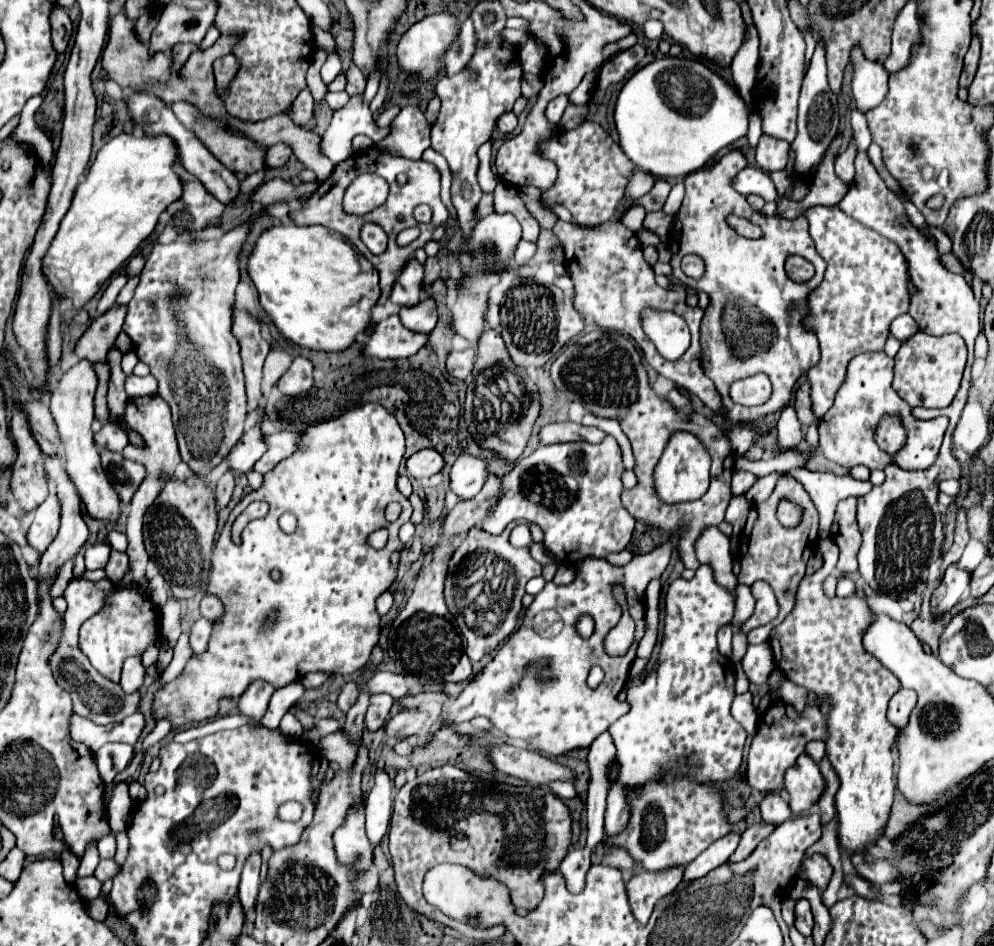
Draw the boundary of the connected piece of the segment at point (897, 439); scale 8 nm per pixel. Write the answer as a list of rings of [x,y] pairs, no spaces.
[[[896,417],[884,419],[884,423],[880,423],[880,427],[876,429],[876,441],[888,453],[896,453],[896,449],[904,445],[904,439],[904,427]]]

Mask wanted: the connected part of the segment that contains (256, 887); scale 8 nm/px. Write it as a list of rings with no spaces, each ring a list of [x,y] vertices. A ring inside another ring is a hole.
[[[252,855],[248,859],[248,863],[244,865],[244,871],[242,871],[242,879],[240,879],[240,889],[238,889],[238,899],[242,903],[242,911],[244,915],[250,913],[256,905],[256,897],[258,897],[258,891],[260,891],[260,879],[258,879],[258,873],[260,873],[260,855]]]

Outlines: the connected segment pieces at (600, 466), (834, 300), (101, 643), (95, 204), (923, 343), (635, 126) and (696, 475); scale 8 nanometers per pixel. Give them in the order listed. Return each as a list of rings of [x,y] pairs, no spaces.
[[[606,435],[600,443],[592,445],[586,441],[580,443],[558,443],[548,447],[538,447],[530,457],[520,459],[510,473],[504,475],[504,489],[496,511],[482,521],[482,529],[498,535],[504,531],[512,519],[526,519],[538,523],[544,529],[544,545],[554,557],[556,563],[572,567],[584,557],[608,557],[610,553],[622,551],[628,547],[636,519],[624,511],[620,503],[622,493],[622,451],[612,435]]]
[[[816,205],[804,215],[810,221],[810,237],[816,243],[816,251],[828,265],[824,281],[808,295],[808,315],[804,317],[806,329],[818,337],[822,351],[820,363],[808,371],[812,409],[822,419],[844,383],[850,359],[860,353],[884,351],[890,323],[898,315],[908,313],[908,263],[894,243],[888,243],[888,239],[844,215],[834,205]]]
[[[116,587],[102,609],[80,627],[80,651],[90,659],[92,667],[110,681],[120,681],[122,663],[130,655],[142,655],[156,639],[160,639],[160,613],[148,593],[132,587]]]
[[[120,133],[98,151],[96,161],[92,163],[84,183],[78,185],[72,207],[62,219],[58,235],[44,257],[46,279],[58,295],[66,295],[74,301],[74,309],[80,309],[100,289],[100,285],[130,259],[138,245],[154,231],[160,213],[182,197],[184,187],[182,177],[174,171],[176,163],[178,149],[168,135],[134,137],[132,133]]]
[[[918,331],[914,337],[902,343],[894,361],[896,365],[892,387],[910,407],[948,407],[960,389],[962,373],[966,367],[966,343],[960,339],[960,335],[932,337],[924,331]]]
[[[664,57],[638,69],[620,89],[614,123],[622,153],[640,169],[658,179],[686,177],[712,159],[722,147],[734,143],[748,133],[748,109],[742,97],[722,77],[710,71],[704,63],[684,57]]]
[[[677,431],[670,437],[659,462],[654,469],[654,491],[664,503],[680,503],[700,499],[708,489],[710,479],[710,455],[704,451],[700,441],[686,431]]]

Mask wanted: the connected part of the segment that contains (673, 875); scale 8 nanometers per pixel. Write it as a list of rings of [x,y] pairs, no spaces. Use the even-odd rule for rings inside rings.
[[[670,867],[664,871],[640,871],[626,883],[628,899],[634,917],[644,925],[650,919],[654,903],[672,893],[684,877],[684,867]]]

